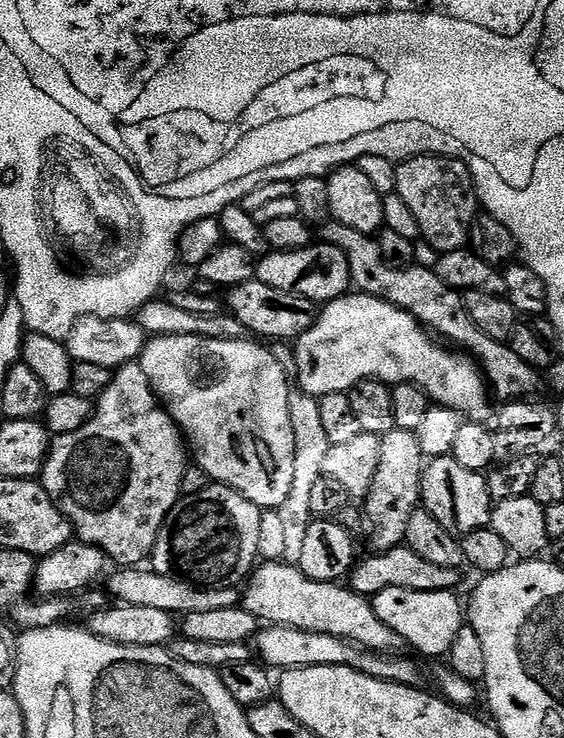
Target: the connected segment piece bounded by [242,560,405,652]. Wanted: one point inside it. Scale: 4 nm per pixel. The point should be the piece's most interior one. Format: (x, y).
(281, 594)

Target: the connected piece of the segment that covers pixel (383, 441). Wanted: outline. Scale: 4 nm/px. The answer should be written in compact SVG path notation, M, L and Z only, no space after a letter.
M395 427L380 437L378 470L374 470L374 482L362 500L364 521L367 524L366 539L372 543L373 553L399 548L404 544L406 522L410 522L410 514L422 504L420 487L425 463L426 458L414 432Z

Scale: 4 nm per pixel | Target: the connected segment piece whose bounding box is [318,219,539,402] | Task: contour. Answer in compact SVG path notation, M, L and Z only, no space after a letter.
M333 219L319 225L318 236L323 243L338 246L338 250L347 254L352 283L363 295L385 300L396 308L409 312L429 333L475 358L493 395L497 395L499 401L511 402L534 394L532 392L538 386L537 369L522 362L522 358L514 354L511 343L486 338L486 334L482 334L482 330L478 330L478 326L470 322L463 295L446 286L446 282L442 282L442 278L438 278L438 274L431 267L419 268L419 263L413 262L407 268L395 268L393 264L386 262L386 258L382 258L382 250L378 250L372 236L358 234L358 230L350 230L350 226L342 226Z

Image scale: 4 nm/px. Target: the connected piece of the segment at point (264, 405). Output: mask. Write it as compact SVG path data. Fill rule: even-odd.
M153 336L145 343L138 362L142 366L142 370L146 370L146 378L156 392L161 405L180 428L191 455L192 452L196 455L195 463L208 475L209 481L224 484L236 492L241 492L262 510L280 509L282 502L286 502L286 498L290 496L290 486L294 484L294 430L290 422L290 406L288 405L290 376L289 373L284 372L282 366L278 366L276 359L270 354L268 346L252 338L223 340L222 338L202 338L201 336Z

